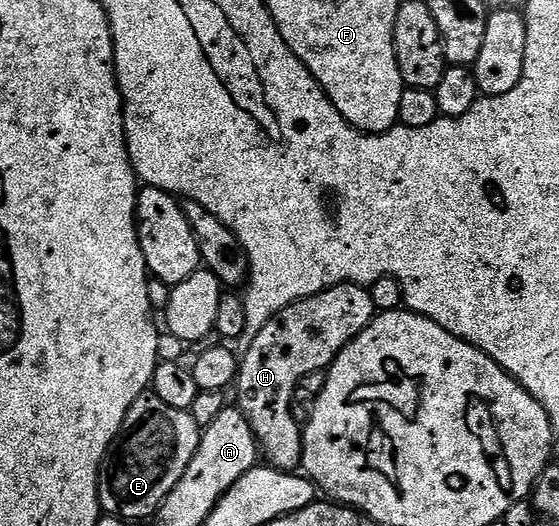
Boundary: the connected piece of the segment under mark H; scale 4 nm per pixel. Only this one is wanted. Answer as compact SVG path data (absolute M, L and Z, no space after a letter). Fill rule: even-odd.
M336 284L332 288L322 289L310 298L283 308L274 319L266 322L266 326L262 326L250 350L242 353L234 381L237 400L235 403L250 422L252 433L255 434L262 449L263 459L271 467L279 468L282 472L292 472L301 467L304 458L302 424L301 421L296 421L296 416L292 413L292 391L295 390L296 383L311 372L323 373L338 353L371 322L377 312L376 303L372 300L371 291L367 287L358 284Z

